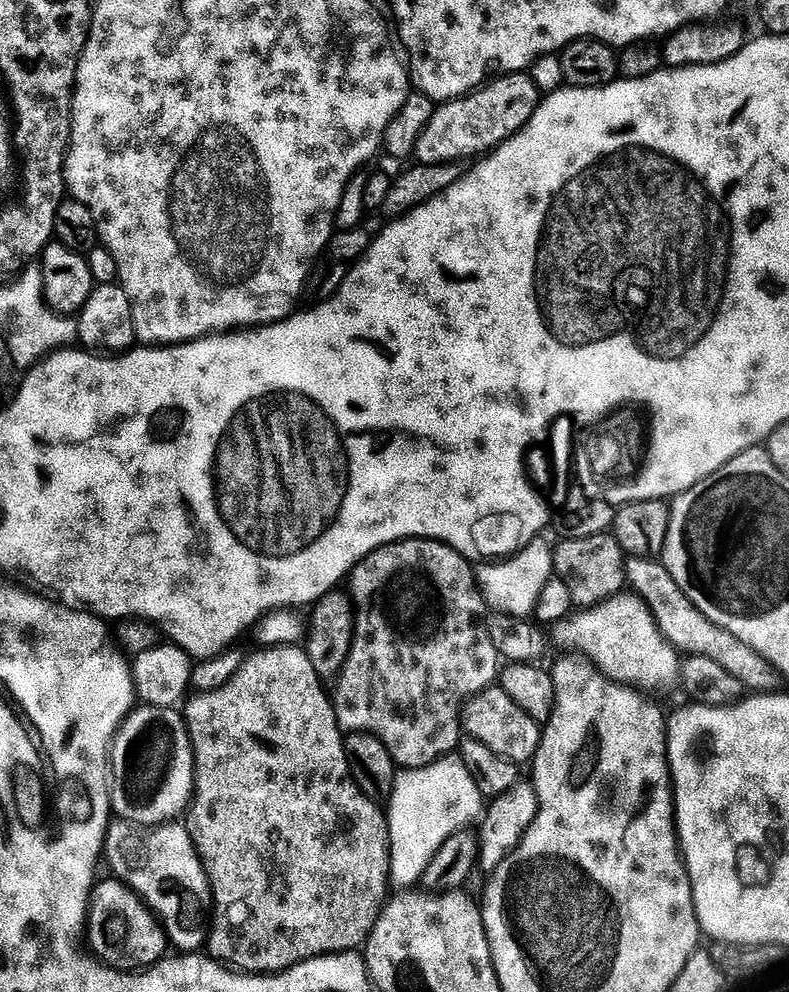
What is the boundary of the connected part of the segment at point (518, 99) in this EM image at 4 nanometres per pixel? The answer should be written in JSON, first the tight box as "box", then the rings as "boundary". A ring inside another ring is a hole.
{"box":[415,74,542,164],"boundary":[[[504,74],[459,100],[441,103],[418,138],[415,159],[421,164],[454,164],[483,157],[515,132],[521,132],[541,99],[542,94],[534,86],[531,75]]]}

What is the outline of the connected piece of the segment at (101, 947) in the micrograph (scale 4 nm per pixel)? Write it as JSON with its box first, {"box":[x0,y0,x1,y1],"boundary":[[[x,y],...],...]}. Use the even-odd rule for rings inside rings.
{"box":[86,878,170,974],"boundary":[[[115,878],[101,879],[92,889],[88,906],[86,944],[93,948],[95,959],[117,972],[129,974],[147,970],[165,959],[170,945],[168,936],[148,905],[132,889]],[[96,951],[96,952],[95,952]],[[140,968],[140,969],[139,969]]]}

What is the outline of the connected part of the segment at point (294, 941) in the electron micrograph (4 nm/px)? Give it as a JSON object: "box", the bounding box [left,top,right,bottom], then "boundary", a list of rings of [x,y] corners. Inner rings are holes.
{"box":[182,646,392,974],"boundary":[[[268,646],[257,656],[249,655],[245,659],[242,670],[234,677],[226,686],[222,686],[213,692],[196,692],[183,705],[182,715],[184,723],[188,725],[188,737],[192,743],[192,757],[196,763],[196,786],[192,793],[192,803],[186,812],[186,827],[190,838],[194,842],[196,852],[200,856],[200,860],[204,863],[204,869],[208,875],[208,885],[212,887],[212,911],[210,913],[210,931],[208,933],[208,942],[206,945],[207,955],[211,956],[218,964],[231,966],[233,969],[239,970],[244,974],[279,974],[287,972],[289,968],[298,966],[307,960],[313,960],[319,956],[335,956],[338,952],[356,952],[360,947],[367,945],[368,936],[374,930],[374,926],[378,922],[381,912],[386,907],[386,901],[389,899],[390,881],[392,878],[392,847],[390,846],[390,834],[388,833],[388,818],[385,809],[381,805],[376,804],[370,798],[366,798],[366,794],[362,794],[362,790],[354,782],[352,777],[352,767],[348,764],[348,751],[344,749],[345,733],[342,731],[342,725],[336,720],[336,709],[334,707],[333,697],[328,697],[329,690],[325,682],[320,680],[318,674],[314,672],[313,663],[307,656],[305,649],[300,646]]]}

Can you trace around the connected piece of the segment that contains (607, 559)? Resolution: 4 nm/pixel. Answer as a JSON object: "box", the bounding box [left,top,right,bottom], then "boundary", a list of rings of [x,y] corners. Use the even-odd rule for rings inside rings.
{"box":[552,531,626,609],"boundary":[[[597,531],[594,538],[583,536],[560,540],[552,549],[555,579],[566,582],[570,598],[577,609],[597,608],[625,591],[626,553],[616,541],[615,535],[605,532]]]}

